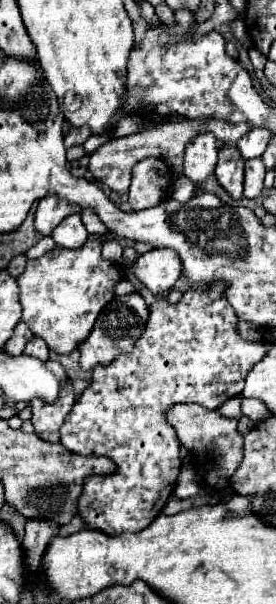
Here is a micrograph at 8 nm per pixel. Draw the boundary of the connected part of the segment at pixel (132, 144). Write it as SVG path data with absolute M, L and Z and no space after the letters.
M182 120L182 122L166 122L162 126L156 128L146 128L142 132L124 136L124 138L114 138L108 140L104 146L100 146L92 156L90 156L90 172L96 176L100 182L108 184L114 192L118 192L120 196L128 192L130 188L130 180L132 180L132 168L136 162L140 162L142 158L148 156L156 156L162 158L166 164L170 164L172 168L176 168L176 172L182 172L182 160L184 160L184 148L186 144L200 132L200 126L204 124L204 120L200 122L192 122L192 120Z

